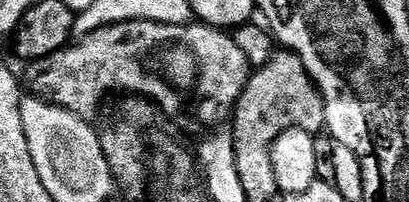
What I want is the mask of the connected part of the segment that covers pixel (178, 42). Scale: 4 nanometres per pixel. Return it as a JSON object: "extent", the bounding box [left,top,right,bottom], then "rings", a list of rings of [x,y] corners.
{"extent":[28,20,251,126],"rings":[[[155,20],[102,27],[28,68],[34,95],[86,120],[93,119],[103,94],[123,92],[119,94],[139,95],[163,106],[171,104],[177,113],[195,118],[203,126],[232,117],[251,73],[244,52],[222,29],[195,22],[167,24]]]}

